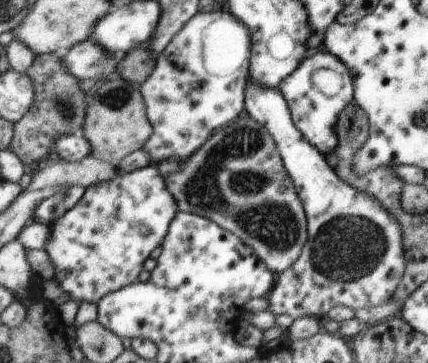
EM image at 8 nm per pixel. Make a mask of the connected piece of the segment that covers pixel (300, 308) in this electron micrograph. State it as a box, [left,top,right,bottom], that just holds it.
[244,75,406,321]

